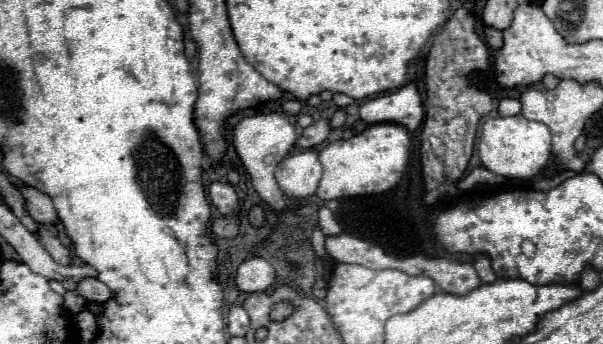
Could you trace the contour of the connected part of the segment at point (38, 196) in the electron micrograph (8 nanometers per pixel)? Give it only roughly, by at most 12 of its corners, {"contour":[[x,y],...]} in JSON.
{"contour":[[18,187],[34,221],[58,223],[54,203],[34,187]]}

